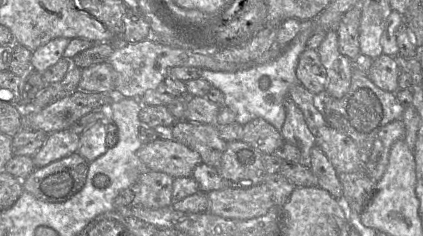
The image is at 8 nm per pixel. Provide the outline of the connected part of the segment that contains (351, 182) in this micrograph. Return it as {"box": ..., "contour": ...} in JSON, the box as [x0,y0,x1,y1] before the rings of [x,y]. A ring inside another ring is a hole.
{"box":[338,171,377,214],"contour":[[[365,171],[339,173],[338,177],[343,188],[342,197],[351,210],[361,214],[373,189],[376,189],[377,182],[373,181]]]}

